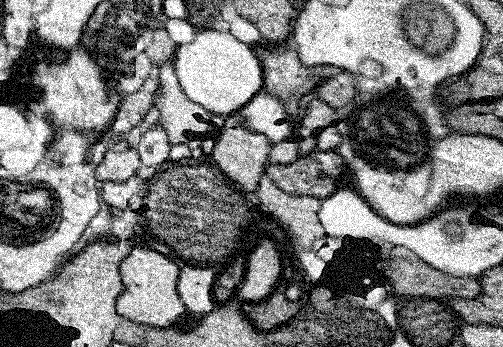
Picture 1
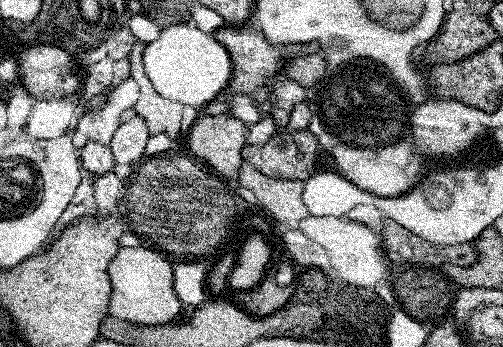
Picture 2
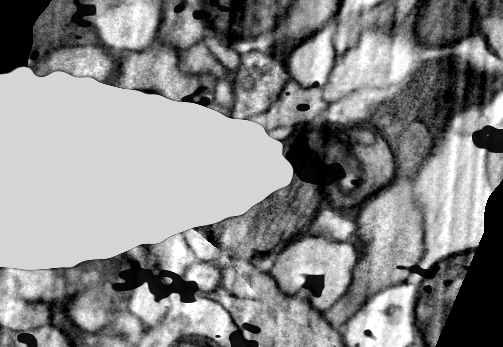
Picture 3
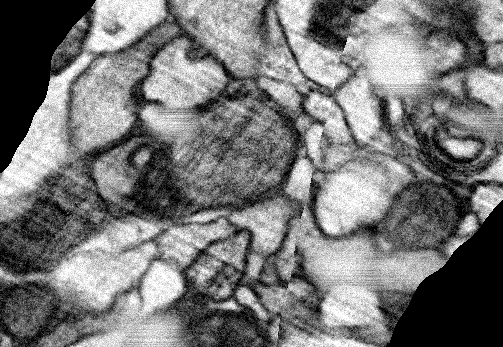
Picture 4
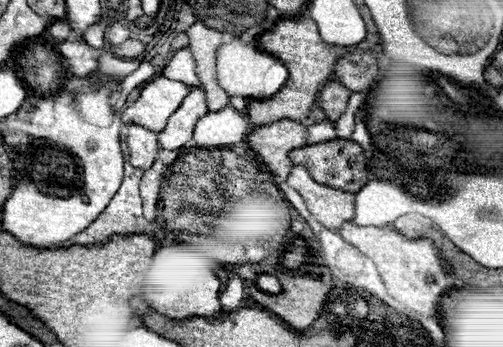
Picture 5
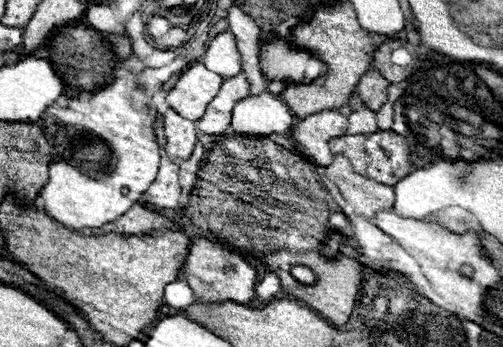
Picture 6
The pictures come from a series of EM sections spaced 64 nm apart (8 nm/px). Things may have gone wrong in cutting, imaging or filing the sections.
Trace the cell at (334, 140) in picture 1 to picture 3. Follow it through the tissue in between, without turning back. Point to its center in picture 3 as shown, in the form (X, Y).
(228, 56)

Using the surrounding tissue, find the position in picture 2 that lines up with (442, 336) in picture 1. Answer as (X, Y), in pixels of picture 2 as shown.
(436, 304)

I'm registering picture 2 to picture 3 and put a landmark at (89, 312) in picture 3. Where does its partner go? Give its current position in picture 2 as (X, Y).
(15, 68)

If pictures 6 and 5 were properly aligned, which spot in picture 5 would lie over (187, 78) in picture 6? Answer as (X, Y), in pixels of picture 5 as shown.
(148, 89)

